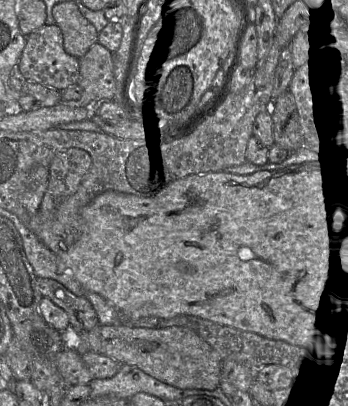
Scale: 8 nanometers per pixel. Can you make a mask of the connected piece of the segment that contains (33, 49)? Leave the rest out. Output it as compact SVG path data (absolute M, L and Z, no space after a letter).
M45 24L26 36L26 43L17 63L17 69L27 81L37 82L62 91L68 86L78 83L79 59L67 54L64 50L60 28L56 24Z

